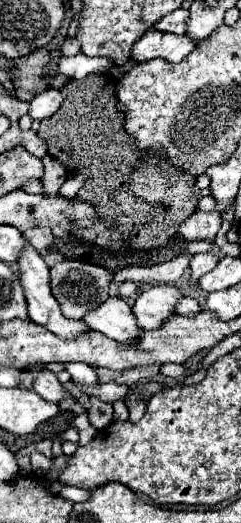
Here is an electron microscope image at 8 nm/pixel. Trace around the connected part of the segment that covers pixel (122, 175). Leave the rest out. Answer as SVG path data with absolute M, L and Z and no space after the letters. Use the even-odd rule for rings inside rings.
M90 75L82 81L68 79L68 83L60 89L64 101L60 109L44 119L38 129L38 137L46 141L48 155L58 159L70 175L74 175L80 169L88 169L88 177L82 185L82 189L76 193L74 199L80 199L80 203L92 203L104 219L112 219L120 231L108 231L104 223L96 223L96 227L88 227L80 231L80 227L72 227L72 235L78 239L84 239L88 243L94 243L106 251L120 251L120 249L134 249L134 251L150 251L160 249L170 243L170 239L178 233L180 223L196 211L200 189L196 187L196 177L182 167L176 167L168 161L168 157L160 155L158 151L140 151L134 143L134 139L124 131L124 123L116 109L116 79L112 75Z

